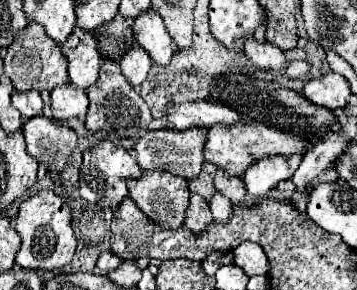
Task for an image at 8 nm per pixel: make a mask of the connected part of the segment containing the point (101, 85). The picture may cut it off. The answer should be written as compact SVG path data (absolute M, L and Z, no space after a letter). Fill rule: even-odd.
M108 59L100 65L100 77L92 87L88 87L86 93L90 99L90 107L86 113L86 129L90 133L102 133L118 139L138 137L146 131L148 123L152 121L150 107L144 103L140 93L124 79L124 75L120 73L120 65L116 61Z

